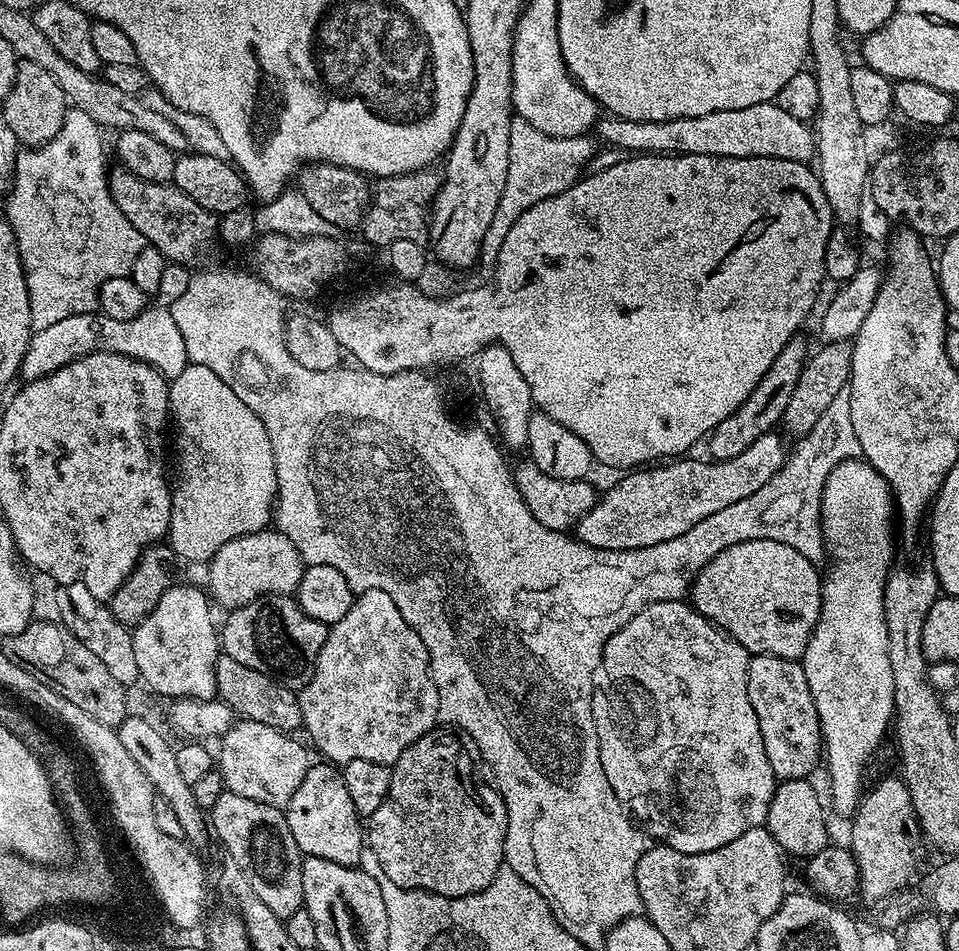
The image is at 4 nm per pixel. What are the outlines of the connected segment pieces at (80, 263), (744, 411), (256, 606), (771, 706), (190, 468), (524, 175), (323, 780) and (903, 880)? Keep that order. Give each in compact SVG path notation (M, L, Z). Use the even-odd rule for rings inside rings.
M69 107L68 113L64 115L62 130L58 130L58 134L49 144L42 144L35 150L21 151L16 158L16 172L12 175L12 187L6 196L8 199L6 219L12 228L16 245L20 251L20 261L24 267L24 277L26 278L26 290L30 294L30 318L35 330L46 330L46 326L51 326L54 322L62 322L62 318L70 318L70 314L93 311L98 304L96 295L100 291L100 285L110 278L129 275L134 258L138 258L138 254L146 246L142 234L138 234L138 230L134 230L134 226L130 226L130 222L126 222L122 210L118 210L118 206L110 194L108 189L110 163L108 164L107 158L104 157L104 140L100 135L102 135L100 125L94 122L94 118L90 118L90 114L86 114L86 110Z
M800 334L794 335L790 342L786 342L786 346L782 346L782 354L772 357L770 370L766 370L766 374L762 374L762 378L756 381L750 398L746 398L746 402L742 402L742 406L738 406L738 410L734 410L734 414L730 414L730 418L722 421L707 437L706 445L708 444L709 452L707 455L712 460L738 458L742 450L754 446L758 438L773 431L783 421L786 402L790 402L790 394L794 394L798 374L802 374L804 364L810 355L810 347L808 348L802 337Z
M288 594L261 596L241 608L231 609L225 616L228 617L224 624L222 620L218 632L223 655L274 678L294 693L299 693L310 678L314 678L318 654L322 654L329 625L318 622L318 618L310 618L310 614L302 610L299 599Z
M752 656L748 661L748 693L750 706L754 706L754 714L758 714L758 726L762 730L766 758L770 758L770 770L774 770L777 781L805 779L808 771L819 760L821 763L824 738L820 735L818 710L812 701L803 663L777 656Z
M191 362L182 370L182 374L171 377L168 386L168 411L171 423L173 425L176 423L177 476L176 480L174 476L174 487L171 489L172 509L170 510L170 526L168 527L166 540L173 553L181 561L189 560L192 564L198 563L199 560L207 562L212 559L218 549L226 546L226 542L251 532L265 531L273 523L276 471L274 470L274 450L270 446L270 434L266 430L266 426L262 426L262 418L258 418L258 414L254 414L254 410L250 410L250 406L246 406L246 402L242 402L242 398L238 398L238 394L234 394L234 390L230 390L230 386L226 386L226 382L222 382L222 378L218 378L218 374L214 374L214 370Z
M513 115L510 126L510 154L505 189L501 201L491 218L490 226L483 235L480 247L479 265L486 268L495 267L498 252L505 242L514 222L538 202L548 197L557 196L576 183L583 173L582 168L591 160L596 148L595 139L589 135L574 138L556 139L535 130L526 119Z
M319 763L309 767L302 786L290 798L286 809L290 834L294 834L294 842L298 842L304 856L326 858L326 862L338 862L338 866L359 865L360 855L366 850L362 817L354 810L354 802L350 802L343 771L331 763Z
M899 775L896 776L888 776L885 780L880 781L874 788L869 787L867 791L863 793L862 799L860 801L859 808L856 809L854 815L851 817L850 823L852 823L852 844L850 843L850 851L853 858L856 859L856 865L858 866L858 870L860 871L860 885L858 887L859 895L862 897L864 895L864 900L868 904L876 904L879 900L887 901L889 897L888 895L891 892L899 893L901 890L899 888L904 888L908 884L908 879L911 878L912 875L916 872L916 836L917 833L914 829L917 827L918 821L912 811L912 795L910 794L910 790L908 789L908 785L904 783L903 779Z

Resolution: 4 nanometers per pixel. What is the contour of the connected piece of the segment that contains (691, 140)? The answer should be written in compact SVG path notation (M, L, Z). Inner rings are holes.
M775 102L758 106L742 106L742 110L718 110L714 114L702 114L698 118L674 118L666 122L642 122L608 116L597 123L596 134L600 140L602 138L608 144L622 148L626 150L625 152L638 154L667 154L669 156L710 154L726 158L782 158L801 162L811 161L816 156L817 141L815 131L805 121L786 114L786 110L782 110Z

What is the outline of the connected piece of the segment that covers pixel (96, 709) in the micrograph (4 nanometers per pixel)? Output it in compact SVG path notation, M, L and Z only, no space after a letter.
M39 620L28 624L22 634L4 639L2 651L6 658L22 666L22 670L34 674L34 678L43 684L50 685L54 691L62 694L62 698L70 698L70 702L86 710L90 718L98 718L98 722L119 729L121 722L130 714L126 688L106 670L105 663L63 623L47 624L46 621Z

